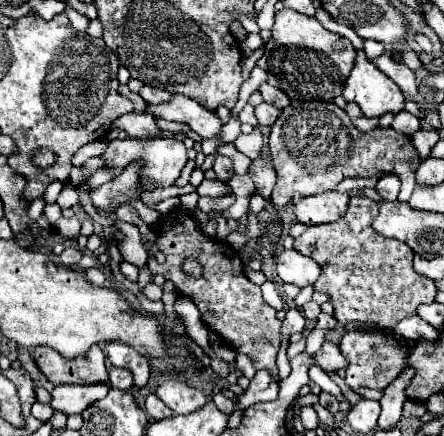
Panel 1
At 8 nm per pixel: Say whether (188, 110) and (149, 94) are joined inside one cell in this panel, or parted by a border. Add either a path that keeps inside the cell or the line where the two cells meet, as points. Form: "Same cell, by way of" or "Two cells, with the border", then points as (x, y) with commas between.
Two cells, with the border (147, 104), (151, 103), (154, 105), (159, 105), (162, 103), (167, 103), (172, 98), (172, 94)

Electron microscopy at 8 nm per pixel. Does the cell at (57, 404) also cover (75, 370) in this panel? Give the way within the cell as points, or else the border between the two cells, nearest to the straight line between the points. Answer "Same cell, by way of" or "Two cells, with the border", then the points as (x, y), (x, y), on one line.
Two cells, with the border (50, 387), (62, 385), (93, 386), (93, 384), (96, 383), (109, 384)

